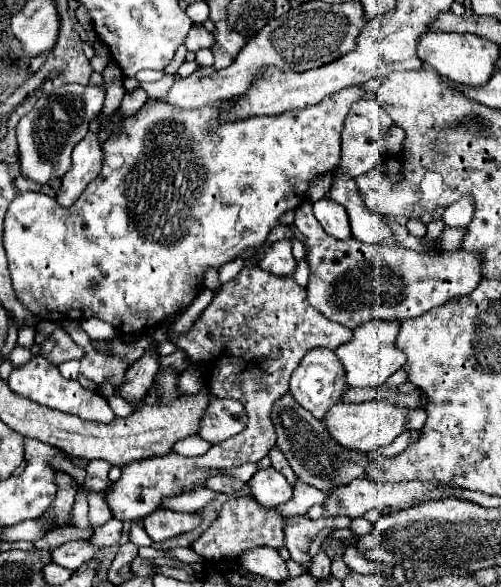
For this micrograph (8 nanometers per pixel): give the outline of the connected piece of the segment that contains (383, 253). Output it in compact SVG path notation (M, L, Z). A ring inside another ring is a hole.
M309 201L295 209L295 225L305 237L305 259L311 269L309 285L305 287L307 301L327 319L349 329L371 319L405 321L419 317L441 303L469 295L483 279L481 257L465 249L433 255L405 249L399 243L389 247L383 243L367 245L353 237L333 239L313 217Z

